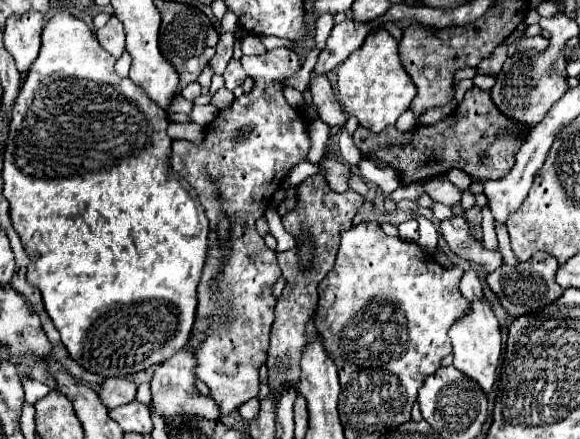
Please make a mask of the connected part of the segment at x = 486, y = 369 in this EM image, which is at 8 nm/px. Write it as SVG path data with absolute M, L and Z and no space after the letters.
M487 300L473 302L469 316L453 324L449 336L453 342L453 366L461 370L465 376L469 376L471 380L475 380L489 396L493 392L493 384L497 380L497 368L501 360L501 328Z

